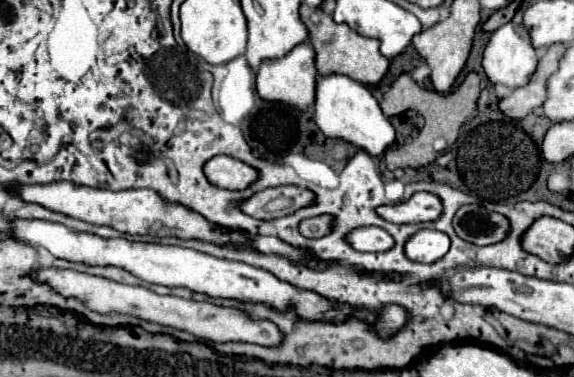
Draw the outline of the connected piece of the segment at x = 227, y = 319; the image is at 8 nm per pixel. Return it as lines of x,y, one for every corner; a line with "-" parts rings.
38,267
30,273
32,281
40,285
48,285
52,291
66,299
78,299
84,307
96,313
122,313
132,315
144,321
152,321
158,325
168,325
174,329
182,329
186,333
192,333
194,337
202,341
214,341
214,343
226,343
226,341
246,341
246,343
258,343
258,345
278,345
282,341
282,335
278,333
278,327
270,321
254,321
242,311
236,311
232,307
218,307
208,301
188,301
172,295
156,295
154,291
146,287
134,287
134,285
122,285
104,277
94,277
88,273
78,273
72,269
60,269
60,267

